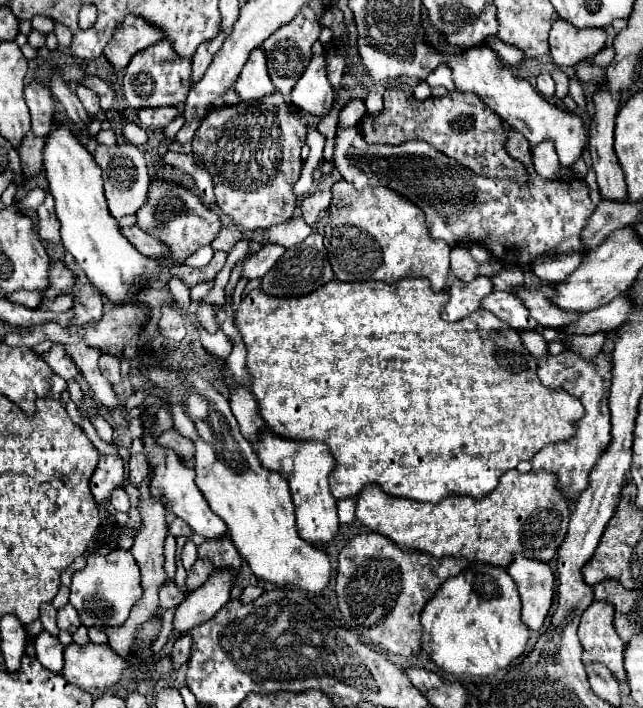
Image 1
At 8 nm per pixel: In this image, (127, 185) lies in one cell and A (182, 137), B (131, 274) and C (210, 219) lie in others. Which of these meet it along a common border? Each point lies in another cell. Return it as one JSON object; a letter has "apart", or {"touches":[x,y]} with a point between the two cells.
{"A":"apart","B":{"touches":[102,188]},"C":{"touches":[146,194]}}

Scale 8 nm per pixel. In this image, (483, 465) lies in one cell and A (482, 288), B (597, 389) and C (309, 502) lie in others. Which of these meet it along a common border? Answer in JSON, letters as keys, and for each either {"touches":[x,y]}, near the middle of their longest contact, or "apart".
{"A":{"touches":[455,320]},"B":{"touches":[563,391]},"C":{"touches":[312,441]}}

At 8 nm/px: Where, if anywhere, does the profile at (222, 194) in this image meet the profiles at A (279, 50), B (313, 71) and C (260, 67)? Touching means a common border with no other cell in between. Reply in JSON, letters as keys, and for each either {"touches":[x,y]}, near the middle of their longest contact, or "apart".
{"A":{"touches":[282,93]},"B":{"touches":[292,103]},"C":{"touches":[258,99]}}

